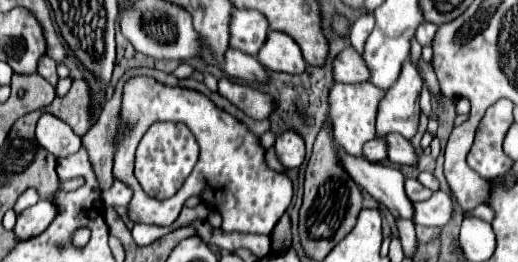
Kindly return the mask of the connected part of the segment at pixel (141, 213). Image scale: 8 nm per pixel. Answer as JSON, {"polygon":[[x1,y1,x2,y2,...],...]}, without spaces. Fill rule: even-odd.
{"polygon":[[133,76,123,86,123,104,119,118,121,120,115,136,113,176,133,190,127,214,135,224,171,226,177,220,183,202,191,196,197,196,201,202,221,214,223,232,271,234,279,218,289,208,293,200,293,182,289,180,289,176,271,170,265,162,265,148,261,146,261,138,253,134,241,120,215,106,205,94,189,88,165,86,149,76],[155,122,183,122,201,146,201,154,193,172,189,174,181,190,167,200,147,196,133,176,137,142,141,140,143,132]]}

